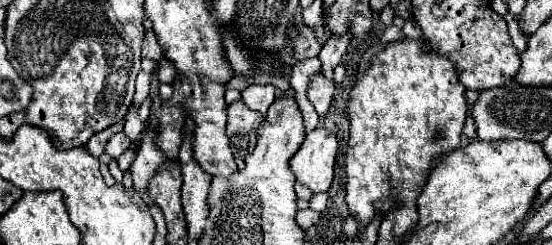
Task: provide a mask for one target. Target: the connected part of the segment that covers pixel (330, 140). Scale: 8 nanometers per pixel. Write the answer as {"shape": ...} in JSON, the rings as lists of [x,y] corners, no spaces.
{"shape":[[[326,127],[312,129],[300,151],[290,159],[290,169],[296,181],[306,185],[312,193],[328,191],[334,177],[334,159],[338,153],[338,139]]]}

